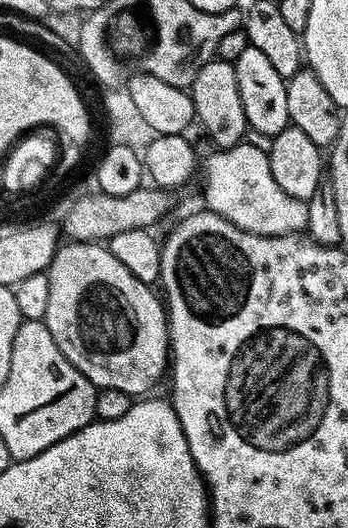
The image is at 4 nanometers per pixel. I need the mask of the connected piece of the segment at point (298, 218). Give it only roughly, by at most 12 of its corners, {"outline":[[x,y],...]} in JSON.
{"outline":[[241,141],[205,158],[209,212],[265,237],[306,229],[269,154]]}

